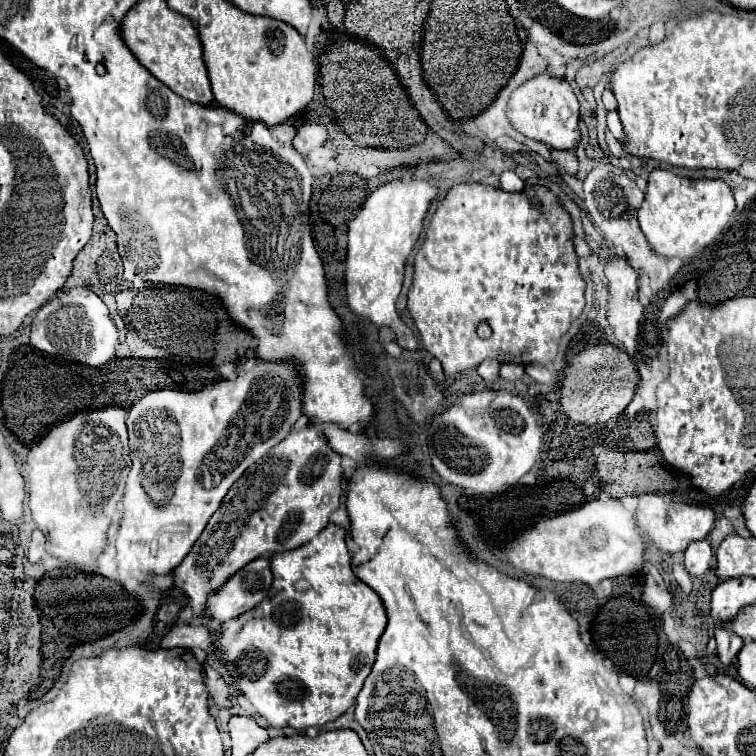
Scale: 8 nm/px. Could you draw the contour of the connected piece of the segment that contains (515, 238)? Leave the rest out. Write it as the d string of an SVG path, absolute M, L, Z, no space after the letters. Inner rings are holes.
M483 184L453 186L427 226L427 238L415 256L413 288L409 290L407 308L421 332L421 346L441 360L447 376L477 368L485 358L495 358L501 364L549 364L557 356L561 336L583 312L585 282L579 274L577 254L571 242L571 216L561 208L551 190L543 186L533 186L533 190L543 210L533 210L525 192L505 192ZM479 322L491 326L491 338L481 340L477 336Z

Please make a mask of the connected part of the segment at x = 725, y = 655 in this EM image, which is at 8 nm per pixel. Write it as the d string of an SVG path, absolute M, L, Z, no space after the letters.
M715 628L715 640L717 640L717 654L723 664L731 664L743 646L743 638L737 636L731 630L725 628Z

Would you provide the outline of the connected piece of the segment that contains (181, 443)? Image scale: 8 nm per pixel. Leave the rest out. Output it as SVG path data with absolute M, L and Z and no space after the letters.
M255 362L253 370L245 372L241 366L237 366L237 380L219 380L213 386L205 386L199 392L189 392L189 390L157 390L151 394L145 394L139 402L135 402L129 410L127 410L127 428L129 428L129 446L131 446L131 472L127 478L127 490L125 490L125 498L123 498L123 524L119 528L117 534L117 562L119 562L119 574L123 578L135 578L137 582L145 584L149 582L151 576L163 576L171 570L175 570L183 558L189 554L189 550L193 548L193 544L197 542L197 538L201 536L203 528L207 526L209 518L213 516L213 512L219 508L221 500L225 498L227 490L233 486L233 482L259 458L263 458L275 444L279 444L289 432L291 432L291 424L297 422L297 418L301 416L301 398L303 398L303 388L301 388L301 376L297 374L295 366L289 362Z

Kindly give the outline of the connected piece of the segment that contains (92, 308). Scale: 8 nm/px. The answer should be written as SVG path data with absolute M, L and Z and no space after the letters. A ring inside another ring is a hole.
M73 288L67 290L65 294L55 296L51 302L39 308L35 320L31 322L30 344L35 350L45 352L49 356L99 368L115 358L115 348L119 344L119 330L107 306L95 292L91 292L89 288ZM41 344L45 350L39 348Z

